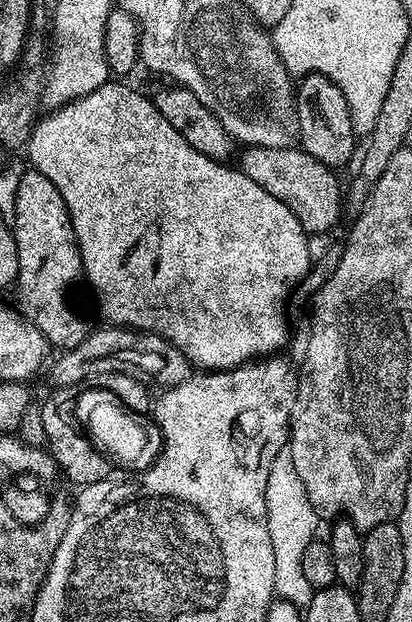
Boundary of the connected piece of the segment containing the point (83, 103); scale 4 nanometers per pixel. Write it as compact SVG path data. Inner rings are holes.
M109 81L94 89L94 93L86 93L86 97L70 101L65 107L58 107L47 112L48 116L37 118L32 135L28 138L26 154L33 168L50 177L62 193L66 201L66 209L70 213L72 228L76 234L76 243L80 247L80 260L84 266L82 275L92 286L96 294L96 303L100 306L101 320L117 327L131 327L137 331L146 331L149 335L161 335L169 339L178 348L188 362L205 372L230 371L233 367L241 367L243 363L251 363L261 357L271 356L288 339L288 319L284 316L284 298L288 290L299 288L302 280L308 276L312 268L314 254L308 248L310 236L304 226L278 201L278 197L270 197L262 185L254 185L248 175L243 175L235 166L224 167L223 162L198 153L162 117L162 113L151 98L148 99L140 91L127 87L124 81Z

